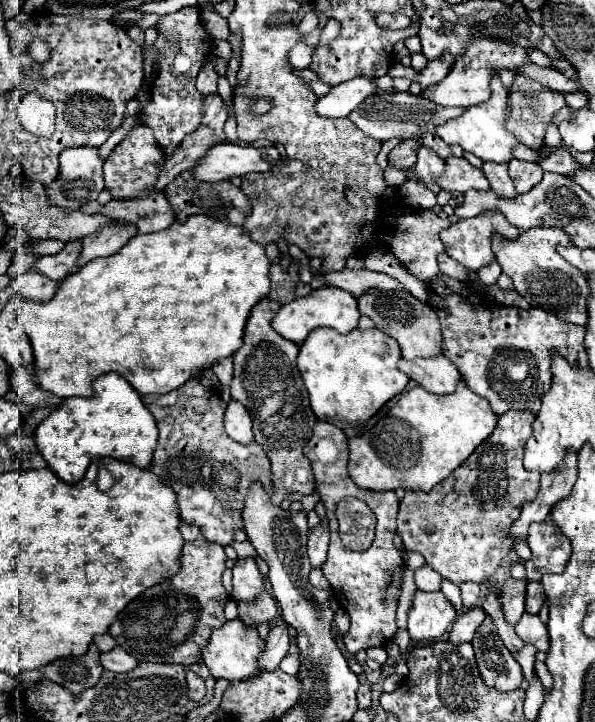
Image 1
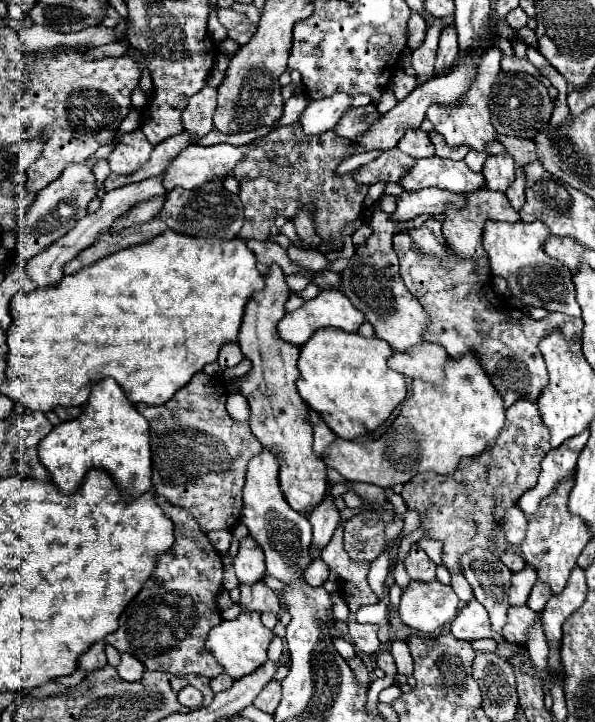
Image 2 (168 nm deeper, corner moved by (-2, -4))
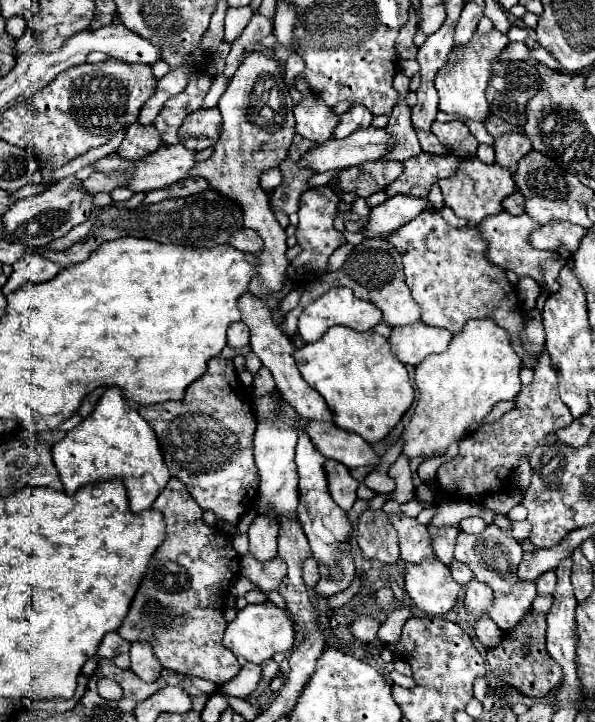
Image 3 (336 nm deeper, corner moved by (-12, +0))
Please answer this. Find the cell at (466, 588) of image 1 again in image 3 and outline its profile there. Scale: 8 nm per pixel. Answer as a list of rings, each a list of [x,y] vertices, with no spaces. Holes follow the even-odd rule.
[[[456,559],[450,563],[450,573],[460,585],[466,585],[472,579],[472,571],[462,561],[456,561]]]

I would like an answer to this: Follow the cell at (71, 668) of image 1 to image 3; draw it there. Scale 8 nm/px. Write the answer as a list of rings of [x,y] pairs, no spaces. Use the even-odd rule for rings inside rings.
[[[108,633],[98,649],[98,657],[106,657],[112,659],[118,653],[128,653],[130,651],[130,643],[126,639],[122,639],[118,633]]]

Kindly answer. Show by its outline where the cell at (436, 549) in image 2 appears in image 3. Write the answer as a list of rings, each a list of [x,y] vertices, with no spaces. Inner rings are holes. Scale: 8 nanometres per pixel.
[[[492,523],[480,535],[468,535],[468,533],[460,531],[458,541],[456,541],[454,557],[458,561],[466,563],[478,581],[484,581],[484,583],[492,585],[494,591],[504,591],[504,589],[510,589],[518,581],[516,565],[522,559],[522,547],[512,537],[510,531],[502,531],[498,525]]]

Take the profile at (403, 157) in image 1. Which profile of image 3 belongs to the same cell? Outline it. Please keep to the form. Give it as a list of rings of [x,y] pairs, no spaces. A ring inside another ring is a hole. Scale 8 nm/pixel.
[[[372,161],[368,165],[360,165],[360,169],[344,169],[338,173],[338,183],[334,179],[328,183],[336,185],[344,193],[356,193],[360,197],[370,197],[376,191],[382,191],[384,185],[392,183],[400,175],[400,161]]]

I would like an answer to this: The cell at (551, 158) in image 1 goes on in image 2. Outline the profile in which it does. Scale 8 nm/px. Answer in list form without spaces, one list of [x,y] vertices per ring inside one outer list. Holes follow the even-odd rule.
[[[498,135],[498,141],[514,157],[516,167],[526,167],[526,165],[538,161],[534,141],[526,141],[526,139],[520,139],[520,137],[502,137],[502,135]]]

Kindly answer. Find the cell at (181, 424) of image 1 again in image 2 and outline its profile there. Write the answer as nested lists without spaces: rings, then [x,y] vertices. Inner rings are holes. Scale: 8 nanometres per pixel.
[[[198,373],[168,403],[158,407],[138,405],[138,411],[150,423],[152,487],[156,495],[190,511],[204,533],[236,525],[242,513],[246,467],[252,457],[262,453],[262,445],[250,427],[234,425],[226,413],[226,391],[220,377]]]

